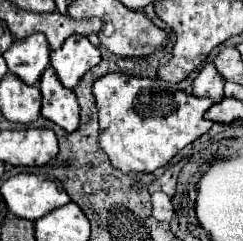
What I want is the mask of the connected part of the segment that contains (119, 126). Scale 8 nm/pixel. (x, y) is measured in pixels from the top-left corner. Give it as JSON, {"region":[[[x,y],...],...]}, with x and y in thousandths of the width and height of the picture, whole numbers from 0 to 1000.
{"region":[[[461,299],[387,340],[379,390],[395,398],[395,440],[412,473],[412,614],[444,639],[461,689],[519,722],[634,714],[642,697],[683,689],[757,606],[790,598],[807,573],[848,556],[872,523],[872,506],[840,490],[840,465],[872,440],[864,407],[815,407],[733,365],[691,373],[691,340],[675,332],[617,332],[502,299]]]}

